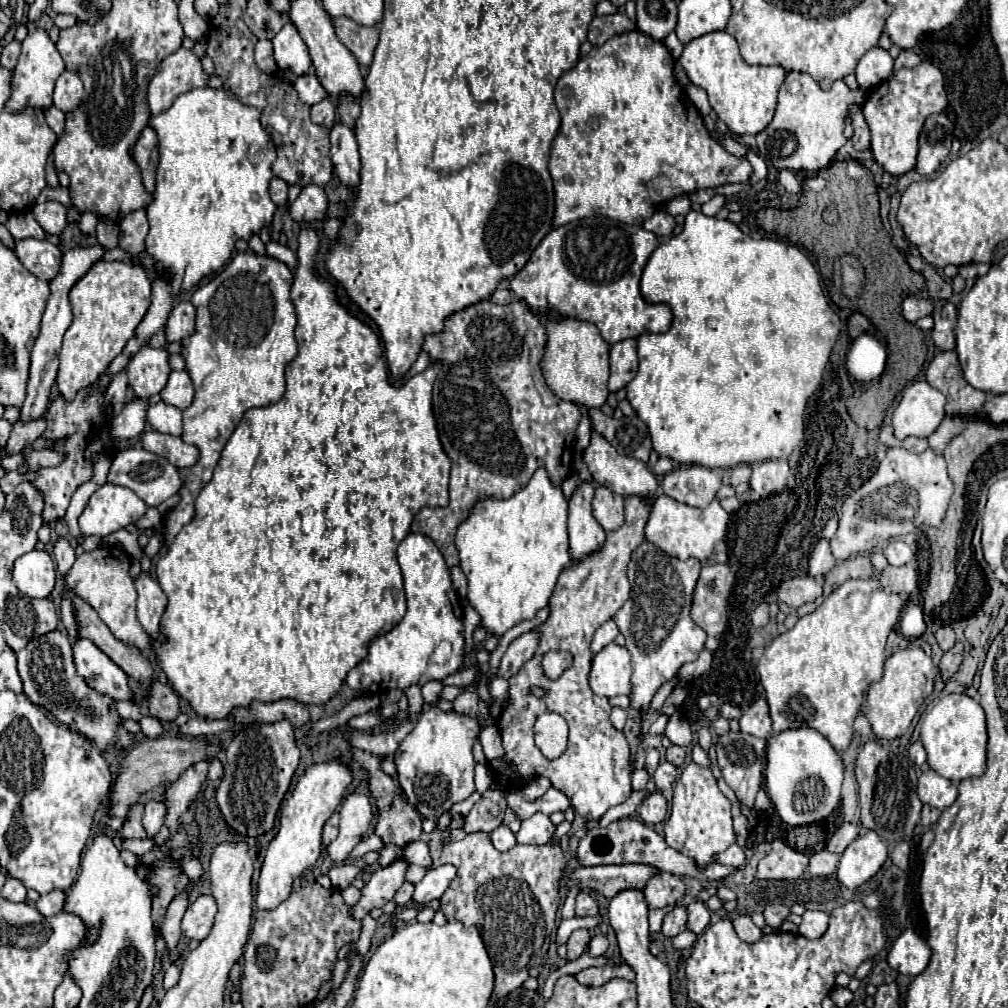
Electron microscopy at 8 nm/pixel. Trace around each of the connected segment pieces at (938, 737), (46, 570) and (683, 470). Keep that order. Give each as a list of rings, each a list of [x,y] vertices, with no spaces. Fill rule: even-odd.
[[[966,694],[944,696],[922,720],[920,742],[924,738],[924,750],[928,764],[940,776],[960,782],[970,776],[982,776],[986,772],[986,720],[982,706]]]
[[[32,550],[16,558],[12,580],[30,598],[46,598],[56,581],[56,563],[46,550]]]
[[[698,464],[674,468],[662,480],[662,490],[666,496],[696,508],[706,508],[712,500],[716,500],[720,486],[720,472]]]

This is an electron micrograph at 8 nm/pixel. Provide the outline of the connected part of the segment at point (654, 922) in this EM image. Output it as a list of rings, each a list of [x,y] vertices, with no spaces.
[[[666,906],[666,908],[654,908],[650,910],[650,932],[660,932],[662,928],[662,920],[664,916],[672,910],[674,906]]]

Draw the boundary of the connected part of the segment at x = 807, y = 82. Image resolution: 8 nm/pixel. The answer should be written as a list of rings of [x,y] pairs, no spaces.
[[[788,72],[786,82],[778,94],[778,108],[774,120],[756,134],[758,154],[778,170],[808,170],[818,172],[826,168],[834,154],[846,144],[844,118],[850,104],[864,104],[866,91],[850,90],[844,80],[836,80],[830,90],[822,90],[812,76]]]

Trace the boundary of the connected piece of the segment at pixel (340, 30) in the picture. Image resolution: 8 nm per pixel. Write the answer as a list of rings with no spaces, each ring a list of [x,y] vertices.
[[[346,16],[332,18],[332,24],[338,40],[358,58],[362,68],[368,68],[372,64],[374,48],[378,44],[378,26],[360,26]]]

